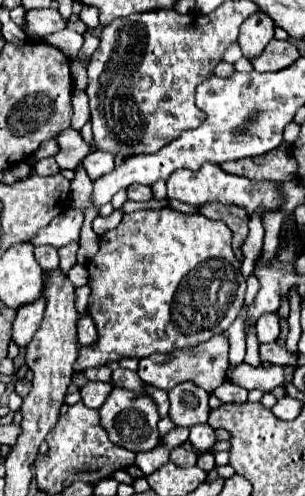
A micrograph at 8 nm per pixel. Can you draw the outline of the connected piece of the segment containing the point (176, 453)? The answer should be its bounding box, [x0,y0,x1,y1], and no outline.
[170,447,198,467]

